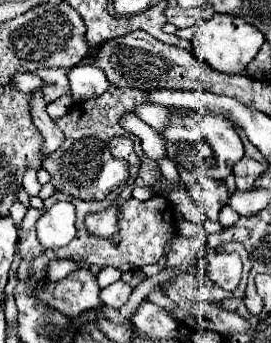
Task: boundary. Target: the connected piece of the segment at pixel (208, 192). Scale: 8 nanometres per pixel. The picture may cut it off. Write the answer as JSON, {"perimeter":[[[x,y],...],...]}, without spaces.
{"perimeter":[[[199,179],[191,191],[191,197],[195,201],[195,205],[207,215],[207,219],[217,221],[219,219],[219,211],[223,205],[227,205],[229,201],[229,189],[225,185],[225,181],[215,181],[215,179]]]}

